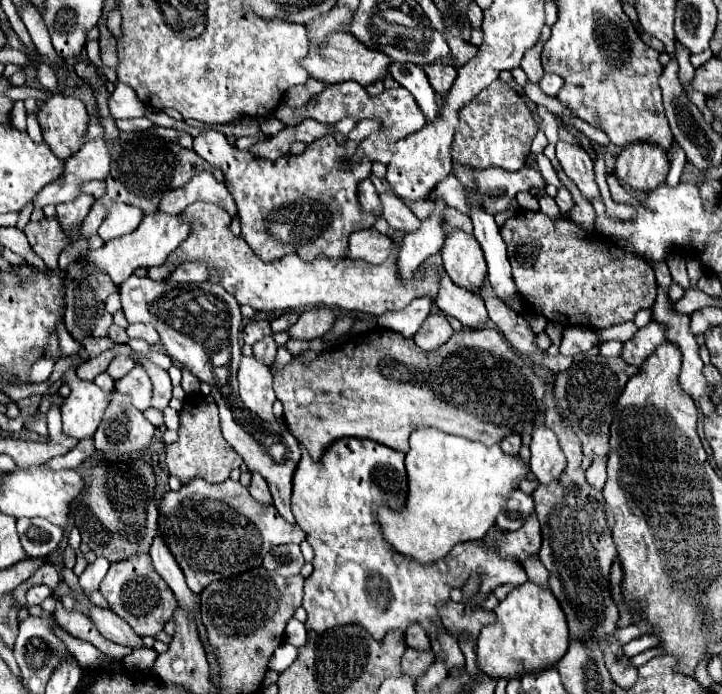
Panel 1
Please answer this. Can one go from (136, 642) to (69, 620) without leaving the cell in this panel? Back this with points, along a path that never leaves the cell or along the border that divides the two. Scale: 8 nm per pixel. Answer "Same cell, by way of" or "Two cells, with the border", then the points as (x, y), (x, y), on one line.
Two cells, with the border (88, 616), (97, 626), (103, 637), (113, 641), (113, 643), (130, 647), (132, 650)

